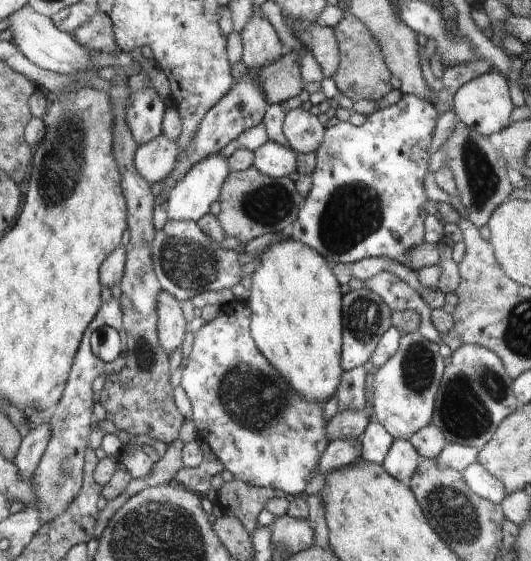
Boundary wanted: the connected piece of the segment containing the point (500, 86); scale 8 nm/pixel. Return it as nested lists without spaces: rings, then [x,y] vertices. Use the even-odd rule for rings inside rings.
[[[490,69],[483,75],[469,81],[469,83],[462,85],[454,93],[453,108],[457,119],[463,125],[481,135],[489,136],[495,131],[503,131],[501,127],[507,125],[509,113],[513,111],[513,103],[511,103],[511,97],[509,97],[509,85],[507,85],[503,75],[499,75],[499,73]]]

